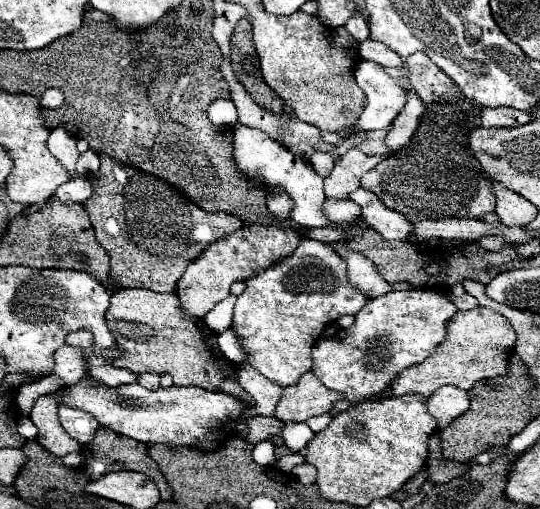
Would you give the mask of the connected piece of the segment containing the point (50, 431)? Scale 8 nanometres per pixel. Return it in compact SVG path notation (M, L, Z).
M63 389L61 391L55 391L55 393L47 393L47 395L41 395L35 403L33 403L33 409L29 413L29 419L35 423L35 427L39 429L39 443L49 449L53 455L57 457L63 457L67 453L73 453L73 451L81 451L81 445L77 441L73 441L65 429L61 427L59 423L59 417L57 417L57 407L59 407L59 395L57 393L65 393Z

